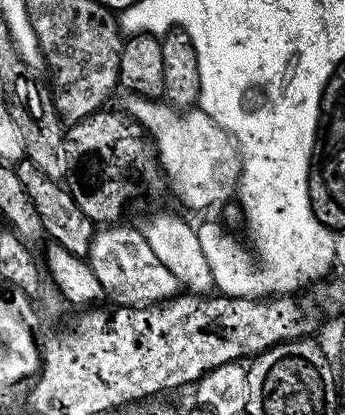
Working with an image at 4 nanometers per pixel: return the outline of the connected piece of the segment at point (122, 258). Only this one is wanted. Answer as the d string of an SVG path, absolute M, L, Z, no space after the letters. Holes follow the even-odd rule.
M110 224L93 233L98 242L106 244L106 266L102 266L102 272L96 272L96 278L100 280L103 291L128 308L152 306L171 299L179 291L178 280L159 262L137 227L122 225ZM112 250L118 256L110 260Z

